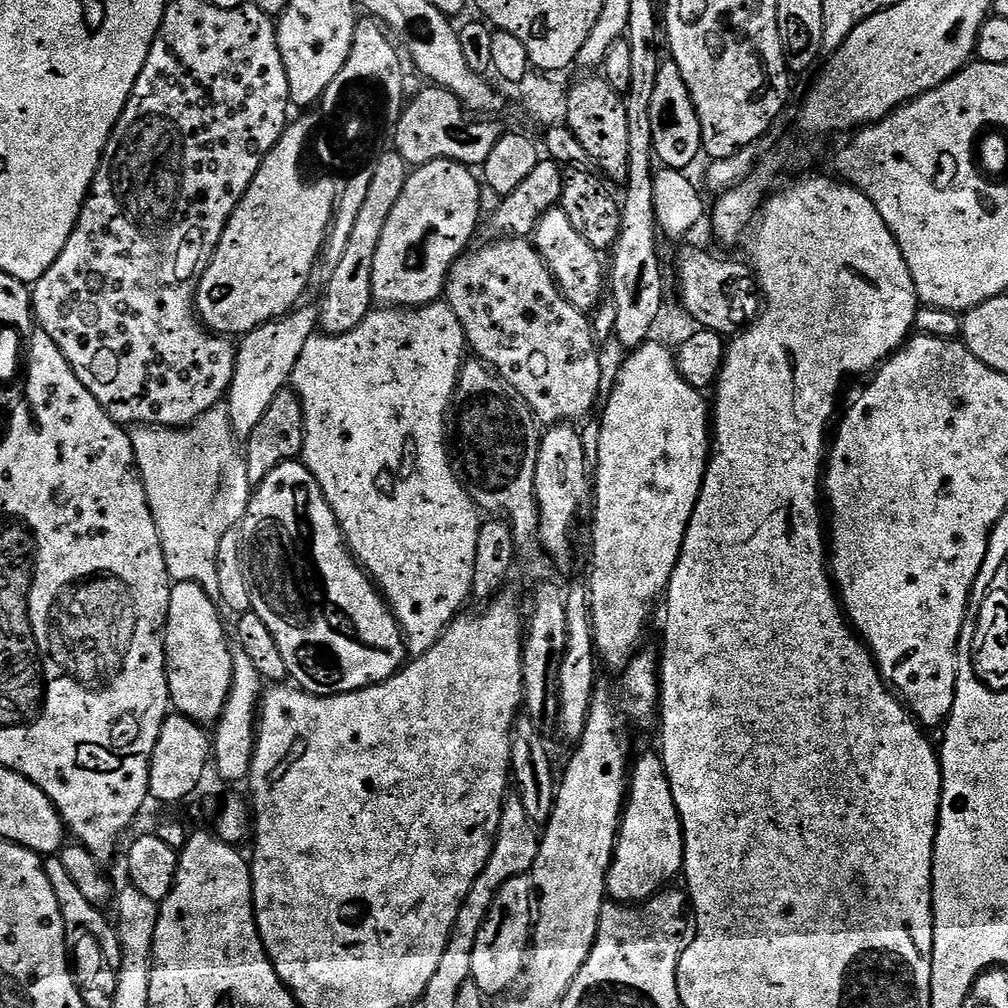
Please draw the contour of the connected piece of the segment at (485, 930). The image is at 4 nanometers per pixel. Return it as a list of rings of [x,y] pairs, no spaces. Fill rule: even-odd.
[[[515,876],[502,886],[502,890],[494,898],[494,906],[478,934],[478,942],[474,942],[474,962],[472,963],[471,980],[484,991],[485,997],[492,998],[504,992],[516,979],[523,977],[528,963],[530,941],[534,927],[534,885],[528,876]]]

